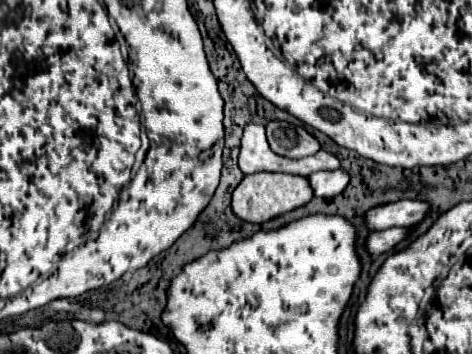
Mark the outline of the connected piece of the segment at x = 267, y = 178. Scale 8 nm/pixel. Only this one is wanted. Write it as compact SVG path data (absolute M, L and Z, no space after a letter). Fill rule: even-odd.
M255 173L245 175L245 179L233 191L233 213L249 223L263 223L281 213L297 209L309 203L313 197L313 189L307 177L289 175L289 173Z

